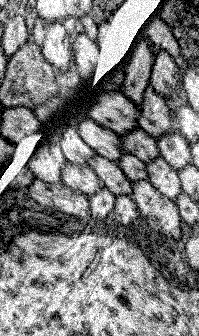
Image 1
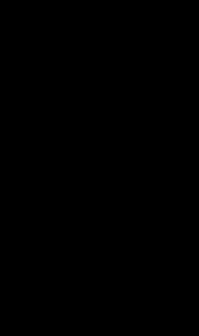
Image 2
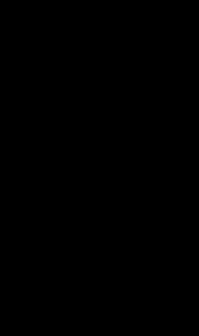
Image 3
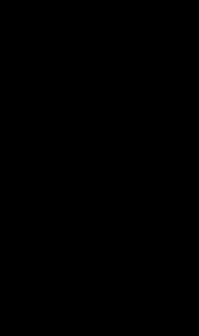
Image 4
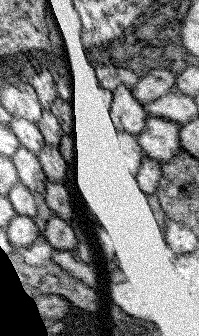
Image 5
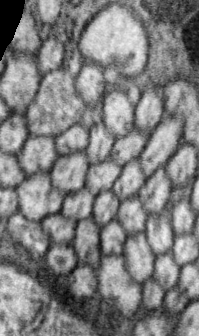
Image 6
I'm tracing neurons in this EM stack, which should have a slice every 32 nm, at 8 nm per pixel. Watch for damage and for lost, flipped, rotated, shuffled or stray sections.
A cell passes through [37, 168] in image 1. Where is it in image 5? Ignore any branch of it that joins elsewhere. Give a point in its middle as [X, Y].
[122, 113]

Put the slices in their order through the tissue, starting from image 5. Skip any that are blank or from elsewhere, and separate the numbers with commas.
5, 6, 1

